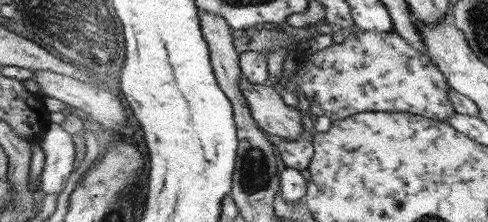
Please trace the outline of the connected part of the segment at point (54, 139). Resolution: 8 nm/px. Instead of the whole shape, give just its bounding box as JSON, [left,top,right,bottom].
[42,123,77,195]

